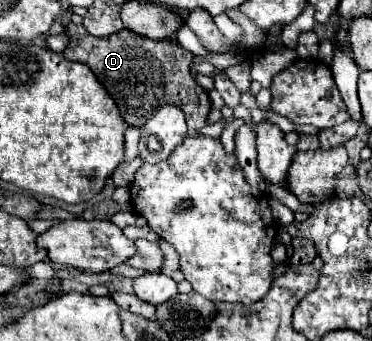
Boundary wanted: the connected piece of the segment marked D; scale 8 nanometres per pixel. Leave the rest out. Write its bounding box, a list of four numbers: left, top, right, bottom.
[63,24,211,130]

